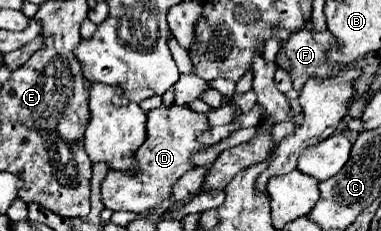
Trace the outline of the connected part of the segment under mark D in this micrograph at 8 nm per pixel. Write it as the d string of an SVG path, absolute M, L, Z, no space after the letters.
M160 105L158 109L152 109L148 113L148 139L146 143L138 149L138 173L132 177L130 173L124 171L112 171L106 175L102 181L102 201L108 209L112 211L134 211L142 213L150 207L160 205L170 197L172 185L176 179L180 179L186 171L192 169L190 157L204 149L202 143L196 141L196 135L204 133L208 129L206 115L190 111L186 105L172 105L164 107Z

